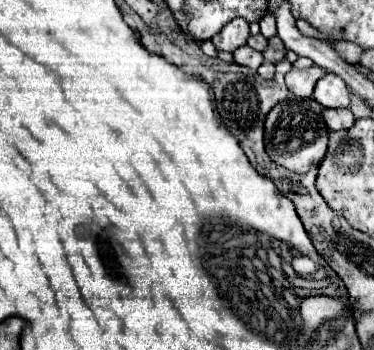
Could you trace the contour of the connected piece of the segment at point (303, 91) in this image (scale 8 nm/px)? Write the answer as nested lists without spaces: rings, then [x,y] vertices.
[[[312,66],[312,68],[308,68],[308,70],[292,68],[292,70],[286,74],[286,88],[288,88],[294,96],[298,96],[298,98],[310,98],[316,82],[318,82],[324,74],[326,74],[326,70],[322,70],[320,66]]]

